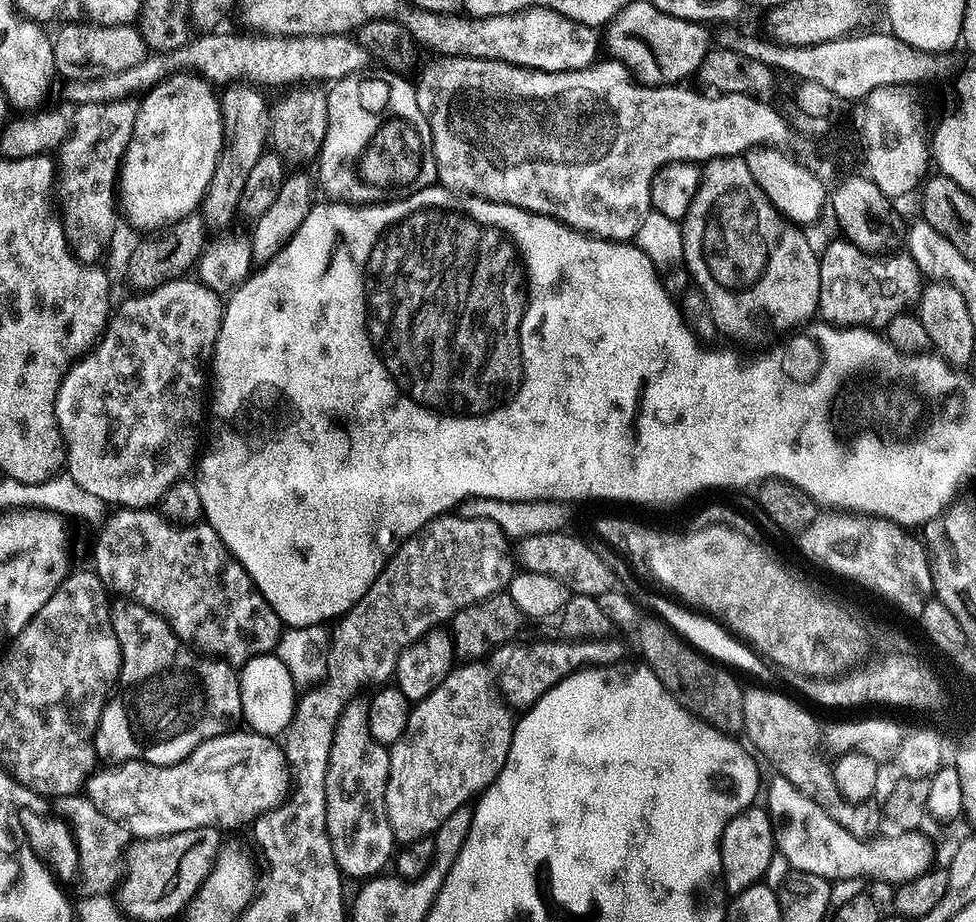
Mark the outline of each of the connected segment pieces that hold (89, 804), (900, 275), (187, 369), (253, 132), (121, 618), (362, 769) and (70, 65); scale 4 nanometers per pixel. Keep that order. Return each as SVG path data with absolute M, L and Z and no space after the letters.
M87 795L62 796L55 801L55 815L71 828L72 836L76 840L79 865L79 879L84 879L85 893L107 893L108 883L118 872L118 865L130 843L130 833L114 818L106 818L98 806L88 799Z
M843 238L826 245L824 252L822 248L819 319L837 326L871 326L884 330L894 318L905 315L911 304L912 307L919 305L925 277L908 254L896 255L900 254L881 258L871 252L863 252Z
M181 278L179 280L171 280L166 284L160 284L159 287L153 288L150 291L147 291L145 294L136 294L133 300L128 300L120 309L115 309L114 315L109 319L107 329L103 336L100 337L98 343L95 345L95 348L87 355L87 358L80 363L77 363L75 367L69 371L68 375L64 377L64 380L60 384L60 390L56 395L56 421L60 427L60 433L64 439L64 450L66 453L66 474L70 479L73 479L74 482L83 486L85 490L90 490L95 497L102 498L102 502L108 506L115 506L117 509L121 508L143 508L145 510L152 510L159 505L160 501L180 483L181 480L185 479L189 475L188 471L193 471L194 465L198 460L198 453L202 448L202 440L200 444L200 423L203 422L204 416L206 420L206 400L204 404L204 383L209 383L209 368L212 358L212 352L216 349L216 339L220 333L220 327L222 326L222 318L224 317L224 306L225 301L222 299L221 293L217 292L215 288L208 288L205 284L201 284L199 279L196 278Z
M228 86L218 96L220 117L223 119L223 146L198 209L205 229L210 232L225 231L225 227L230 225L232 220L235 221L238 200L246 184L246 177L266 148L270 132L270 112L267 106L265 108L263 98L255 91L259 92L252 86Z
M124 602L121 605L120 609L115 609L114 615L112 616L112 624L119 635L121 654L123 656L123 667L120 669L118 681L120 693L117 696L115 693L108 704L105 705L100 725L96 728L95 741L97 757L104 759L105 756L108 762L115 762L117 765L125 764L128 760L141 760L147 764L177 764L179 760L187 758L198 746L202 746L202 742L233 731L242 720L242 694L240 693L240 678L237 669L233 665L226 664L223 661L217 661L212 658L201 658L193 649L189 648L187 644L183 644L172 633L172 628L169 627L166 621L161 619L160 616L155 616L154 613L141 607L140 604Z
M357 694L346 702L336 720L326 770L326 830L336 864L347 877L371 878L389 867L394 841L386 814L386 782L390 770L389 749L370 734L369 697Z
M68 22L54 32L52 49L57 73L65 81L88 80L101 74L129 70L138 65L149 55L150 49L145 44L139 27L132 24L100 26L87 22Z

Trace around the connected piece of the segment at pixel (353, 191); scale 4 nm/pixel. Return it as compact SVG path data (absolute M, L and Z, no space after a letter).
M355 74L342 77L327 89L328 121L326 138L320 147L320 184L325 197L341 205L365 206L383 204L389 200L405 200L423 188L437 183L436 159L428 119L418 110L418 98L413 81L400 74L383 80L380 76Z

